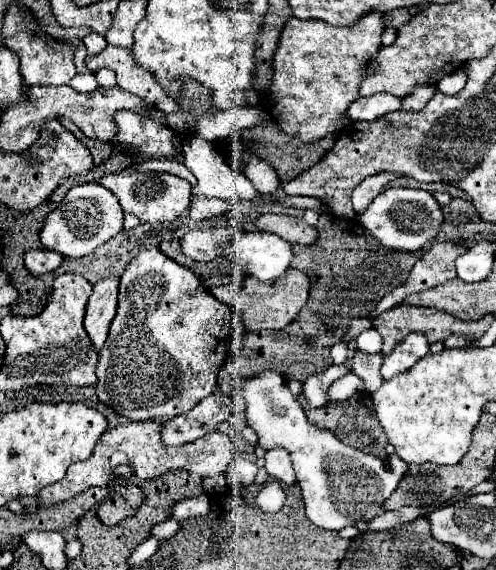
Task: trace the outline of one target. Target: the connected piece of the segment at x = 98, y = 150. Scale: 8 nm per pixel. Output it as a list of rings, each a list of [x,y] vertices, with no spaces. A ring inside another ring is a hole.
[[[63,118],[61,120],[89,150],[91,150],[91,154],[93,154],[93,160],[95,160],[95,164],[103,164],[109,156],[111,156],[111,152],[113,152],[113,146],[111,144],[103,144],[103,142],[99,142],[99,140],[91,140],[91,138],[87,138],[75,124],[71,124],[71,120],[69,118]]]

